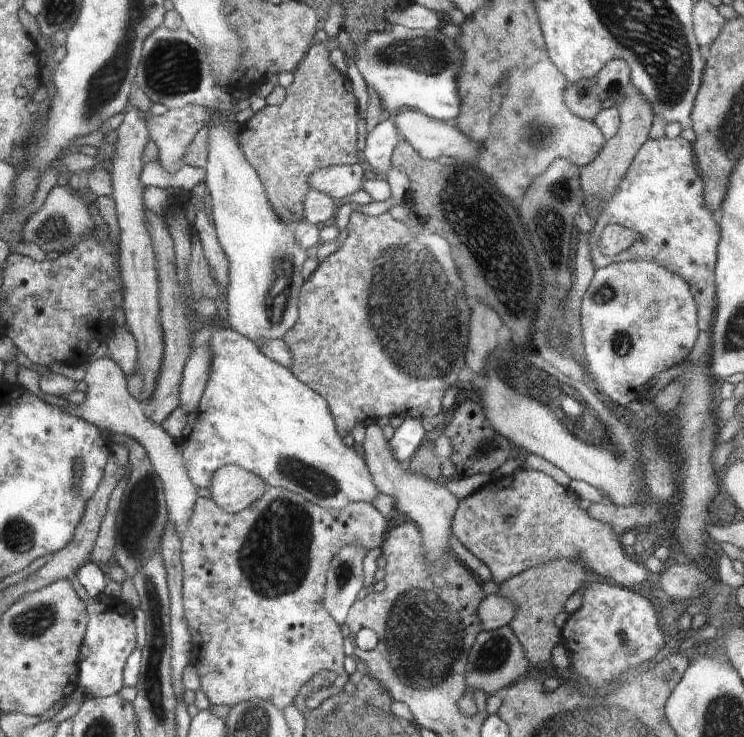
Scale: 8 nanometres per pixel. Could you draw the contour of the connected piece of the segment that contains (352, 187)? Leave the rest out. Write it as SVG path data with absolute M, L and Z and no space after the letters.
M354 162L318 169L312 176L312 186L313 191L320 191L338 201L361 190L363 180L364 171Z

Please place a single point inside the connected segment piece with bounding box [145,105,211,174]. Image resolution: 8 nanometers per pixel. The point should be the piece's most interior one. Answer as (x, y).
(172, 132)

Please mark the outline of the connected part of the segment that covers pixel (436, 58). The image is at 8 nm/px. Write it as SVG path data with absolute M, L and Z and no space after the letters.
M399 24L386 25L381 31L368 33L361 43L353 42L354 56L348 53L348 44L352 39L346 31L341 30L333 41L343 51L346 62L348 58L354 60L358 72L362 74L367 86L378 95L387 115L401 109L414 109L429 115L430 118L454 120L462 112L457 74L461 73L461 66L464 65L464 55L461 54L461 47L457 46L457 40L443 36L441 29L409 29Z

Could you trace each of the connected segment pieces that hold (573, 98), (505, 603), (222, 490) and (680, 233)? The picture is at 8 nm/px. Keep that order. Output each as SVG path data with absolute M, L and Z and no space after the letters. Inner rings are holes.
M597 77L582 81L580 84L568 84L565 90L565 102L578 118L592 122L593 118L607 103L598 99Z
M495 594L486 596L478 612L483 630L491 631L509 624L515 613L515 606L510 599Z
M221 465L208 486L210 499L224 510L238 514L264 496L267 484L238 465Z
M666 134L659 139L649 139L641 146L616 193L607 198L595 218L588 246L596 270L622 261L648 261L680 275L697 298L701 330L710 334L716 328L719 309L717 246L721 242L721 226L715 213L705 203L705 196L705 180L698 166L694 142L688 142L680 135L672 138ZM608 224L626 226L638 232L640 238L625 251L605 256L598 249L598 239Z

